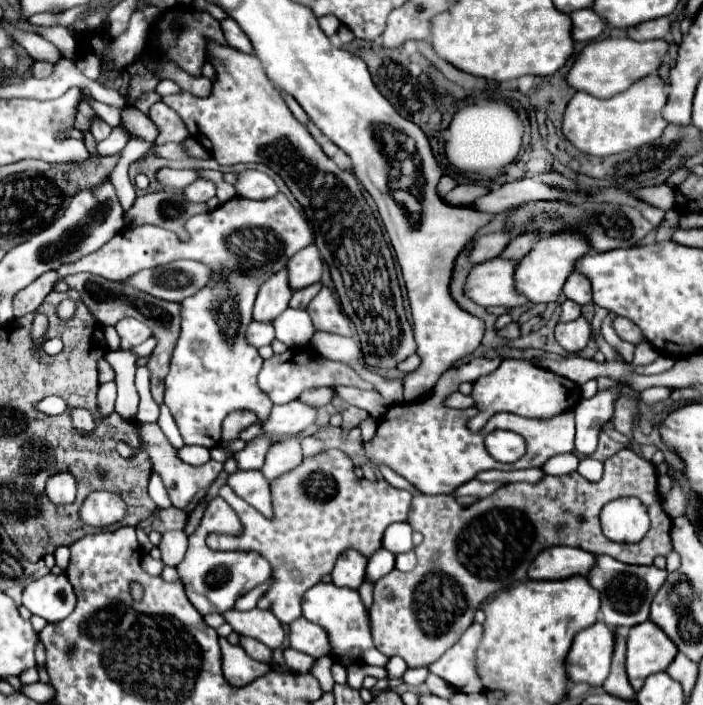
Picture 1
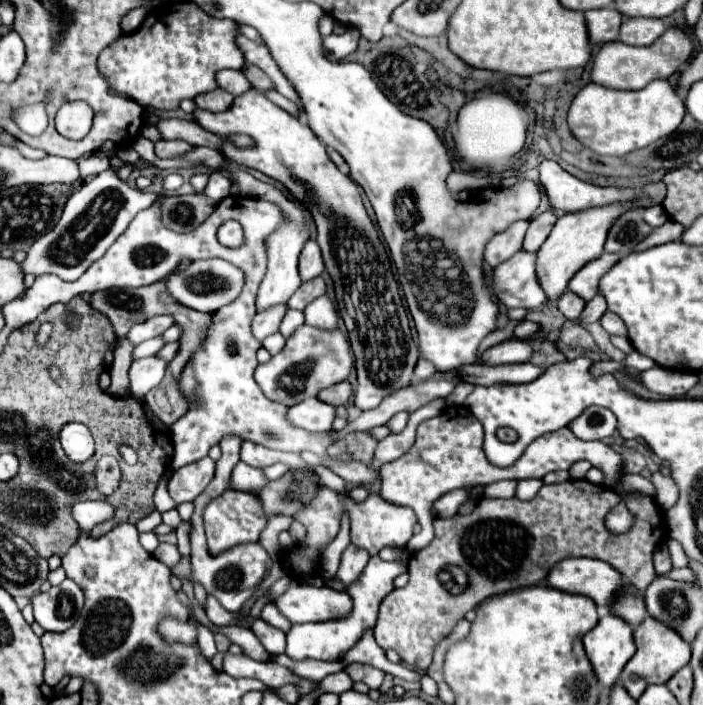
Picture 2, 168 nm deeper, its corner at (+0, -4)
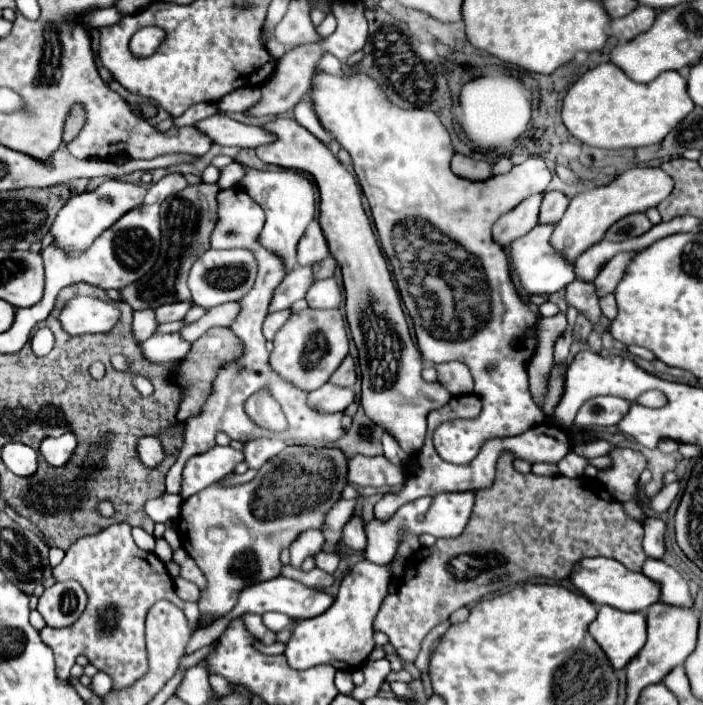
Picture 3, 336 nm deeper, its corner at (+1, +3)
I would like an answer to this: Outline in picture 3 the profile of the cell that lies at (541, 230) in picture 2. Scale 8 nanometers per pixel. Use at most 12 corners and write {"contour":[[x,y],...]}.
{"contour":[[561,190],[545,192],[539,222],[559,222],[569,206]]}

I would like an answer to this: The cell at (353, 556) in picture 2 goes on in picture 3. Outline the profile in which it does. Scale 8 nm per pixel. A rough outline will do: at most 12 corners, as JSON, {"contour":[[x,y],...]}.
{"contour":[[351,516],[343,526],[341,540],[363,552],[365,522],[361,516]]}

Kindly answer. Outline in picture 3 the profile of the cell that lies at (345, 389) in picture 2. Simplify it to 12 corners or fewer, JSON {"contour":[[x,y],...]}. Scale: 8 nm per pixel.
{"contour":[[351,354],[341,362],[329,382],[353,386],[357,382]]}

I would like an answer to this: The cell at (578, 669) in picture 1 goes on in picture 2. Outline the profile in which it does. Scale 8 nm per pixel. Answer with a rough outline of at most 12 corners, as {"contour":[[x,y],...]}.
{"contour":[[600,617],[582,637],[600,687],[636,653],[630,625]]}

